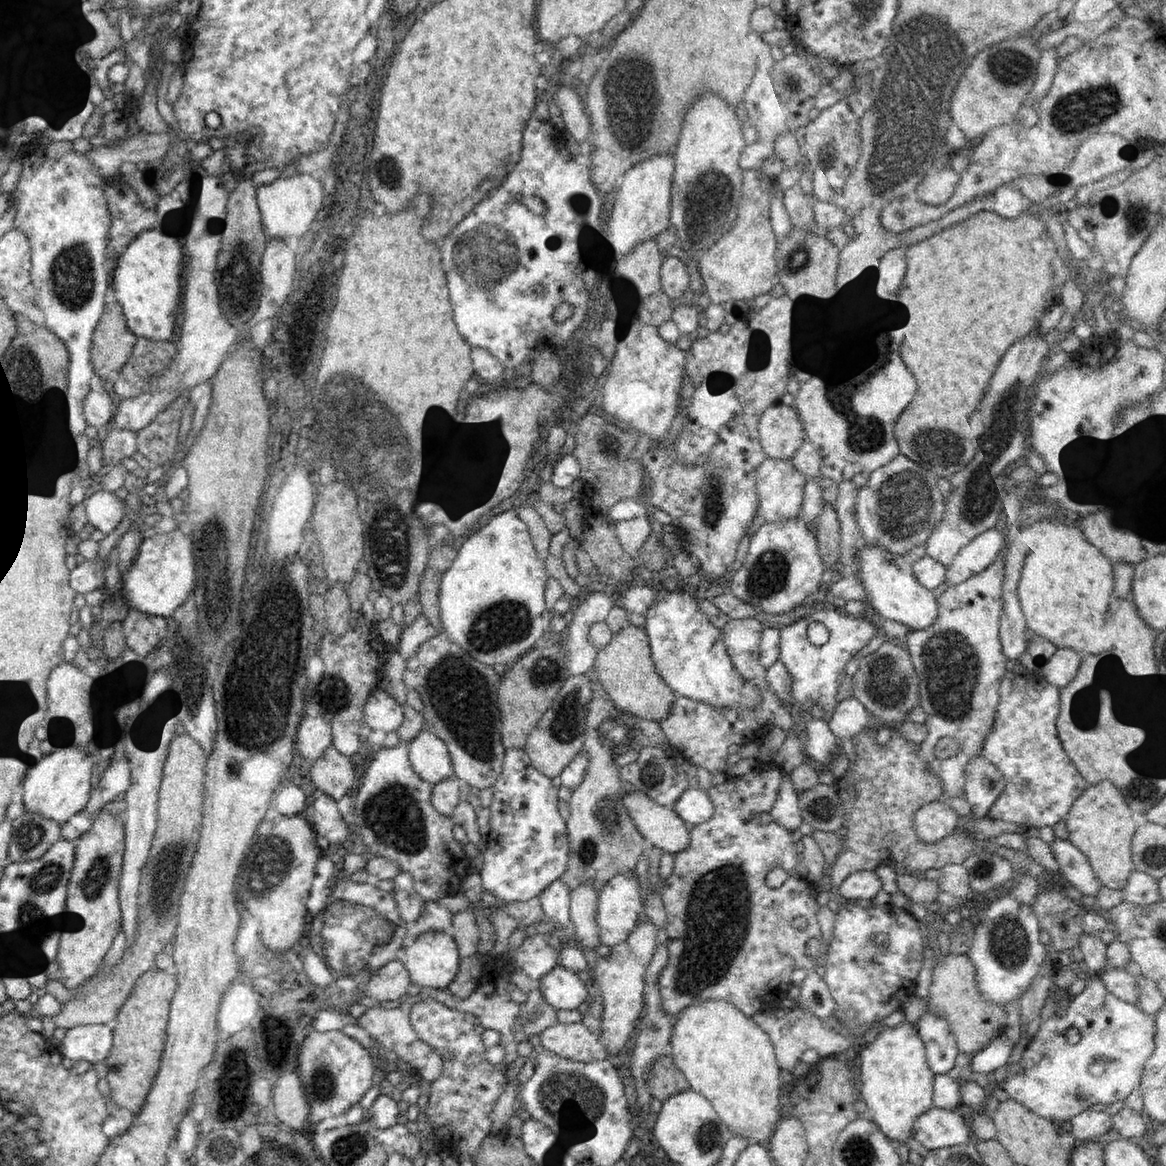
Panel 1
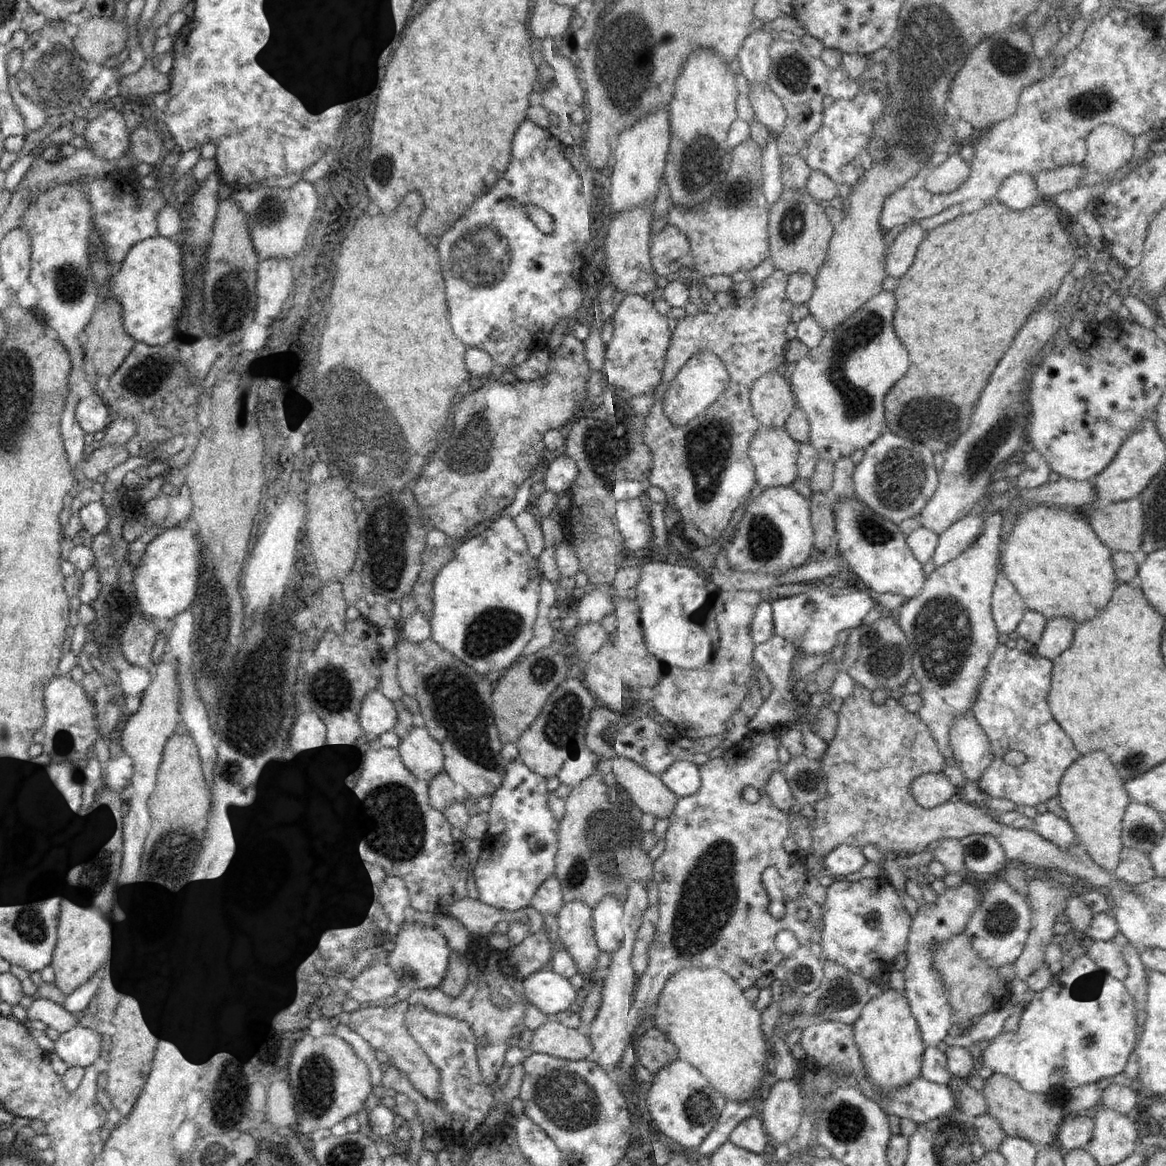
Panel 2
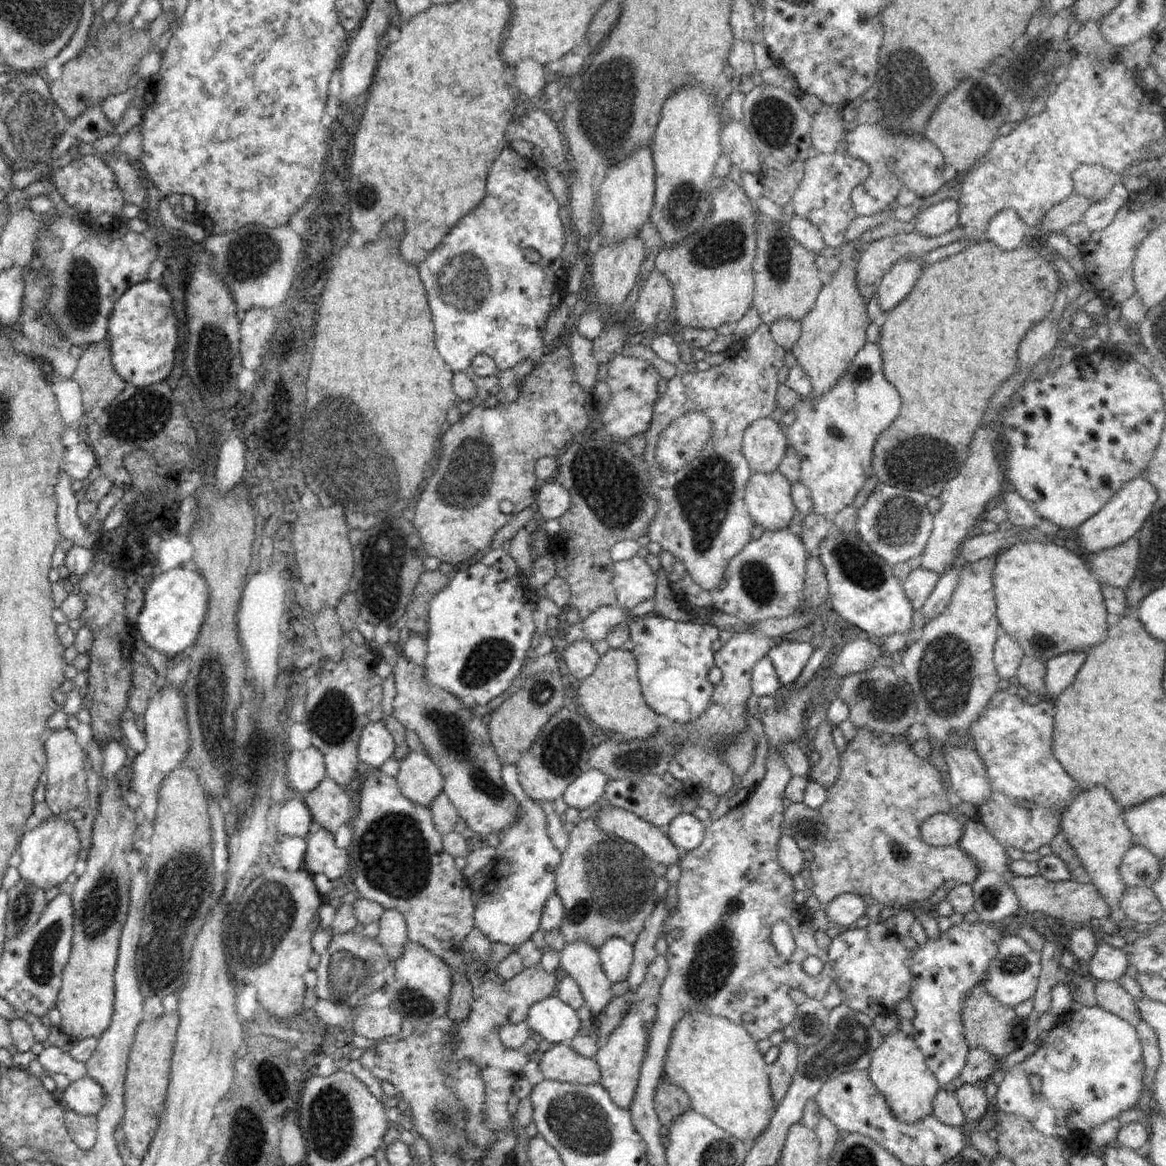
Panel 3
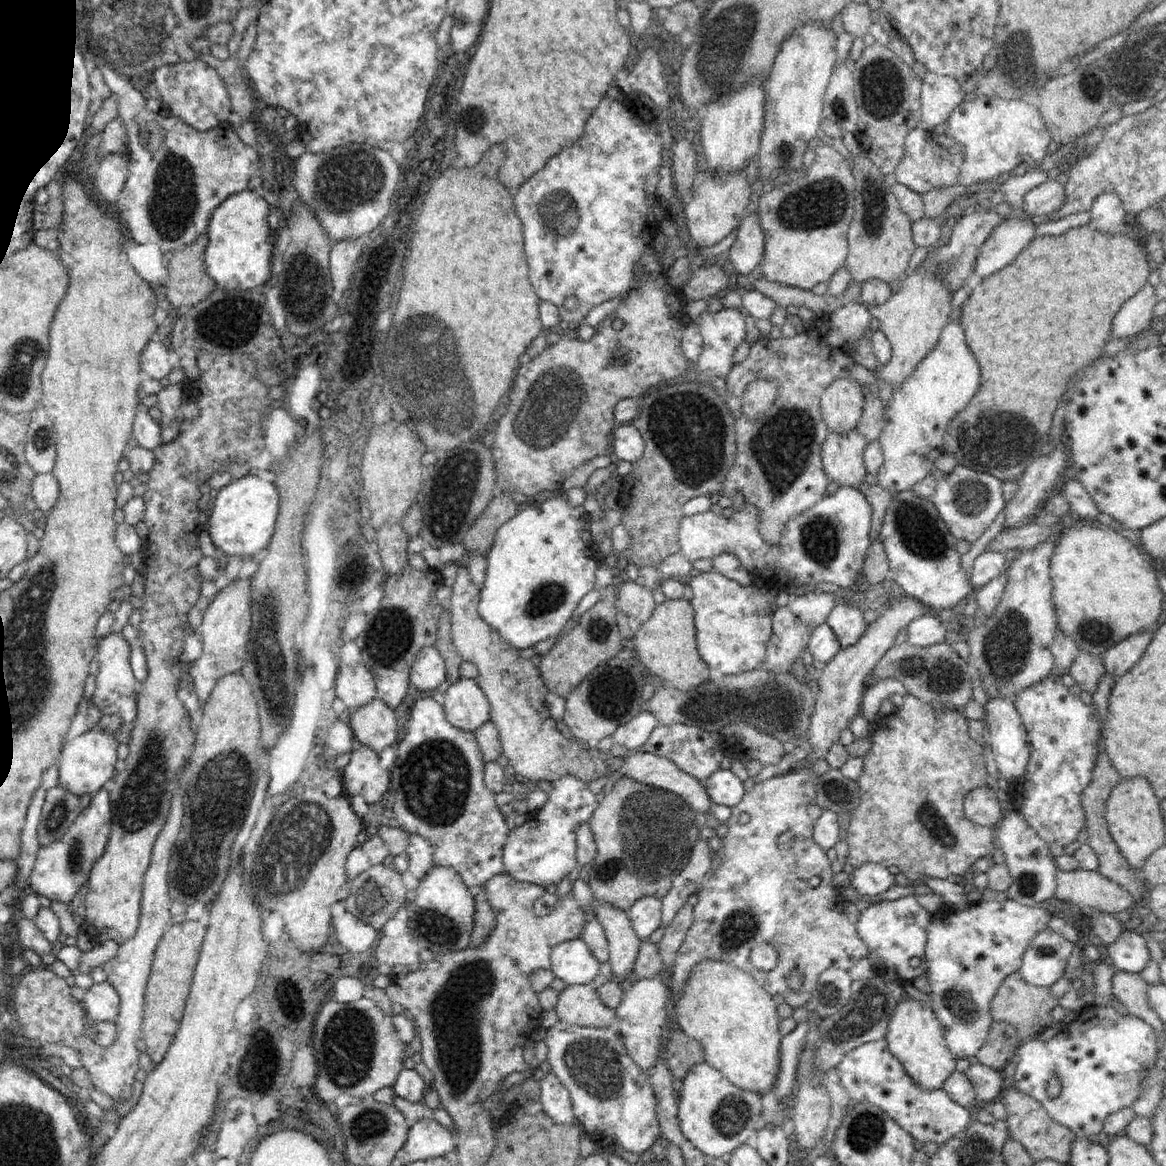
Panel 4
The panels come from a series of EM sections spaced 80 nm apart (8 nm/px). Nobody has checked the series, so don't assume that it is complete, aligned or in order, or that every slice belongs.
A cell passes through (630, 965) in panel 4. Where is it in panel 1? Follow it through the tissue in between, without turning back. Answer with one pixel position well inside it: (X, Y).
(584, 902)

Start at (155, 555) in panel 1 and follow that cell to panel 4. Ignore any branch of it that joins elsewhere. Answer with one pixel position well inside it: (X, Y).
(243, 521)

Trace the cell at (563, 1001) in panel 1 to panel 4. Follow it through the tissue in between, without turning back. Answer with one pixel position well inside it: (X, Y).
(573, 962)

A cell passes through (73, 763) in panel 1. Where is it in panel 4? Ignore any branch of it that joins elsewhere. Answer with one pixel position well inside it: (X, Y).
(87, 764)

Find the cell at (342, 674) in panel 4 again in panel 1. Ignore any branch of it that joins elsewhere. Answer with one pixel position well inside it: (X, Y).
(315, 737)

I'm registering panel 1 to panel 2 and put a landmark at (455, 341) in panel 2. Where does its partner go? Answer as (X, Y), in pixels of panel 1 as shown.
(461, 336)

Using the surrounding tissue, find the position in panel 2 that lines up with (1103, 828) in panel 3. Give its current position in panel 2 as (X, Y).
(1098, 788)

